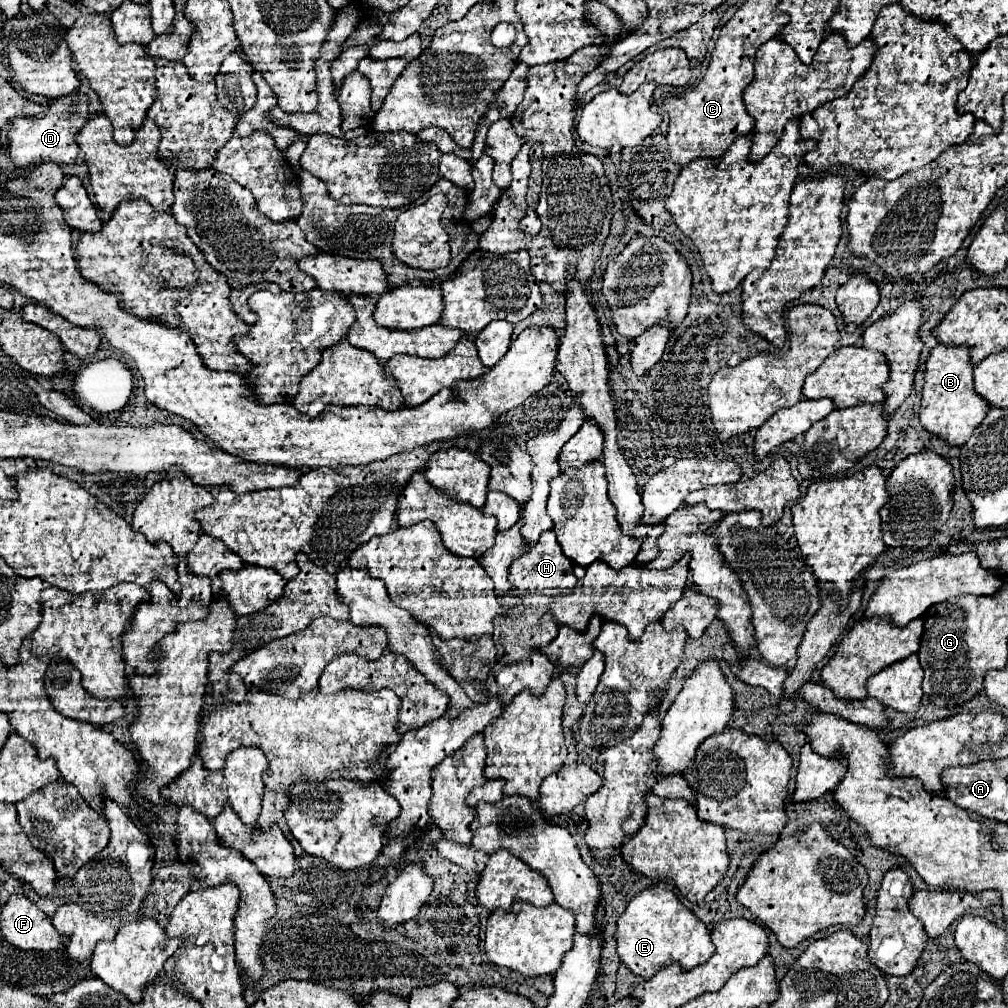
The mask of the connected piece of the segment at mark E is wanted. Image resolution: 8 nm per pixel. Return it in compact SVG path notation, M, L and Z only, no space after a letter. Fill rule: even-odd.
M658 883L628 903L624 915L618 919L616 941L622 963L644 979L650 979L656 971L672 963L678 963L682 971L690 971L714 953L706 925L680 903L668 883Z

